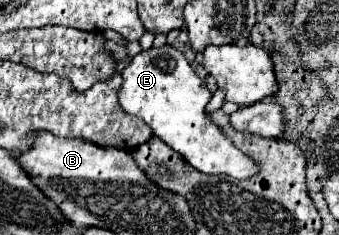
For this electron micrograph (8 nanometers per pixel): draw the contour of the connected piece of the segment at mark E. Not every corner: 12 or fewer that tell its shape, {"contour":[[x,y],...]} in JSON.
{"contour":[[174,46],[134,56],[118,102],[202,174],[260,166],[210,122]]}

